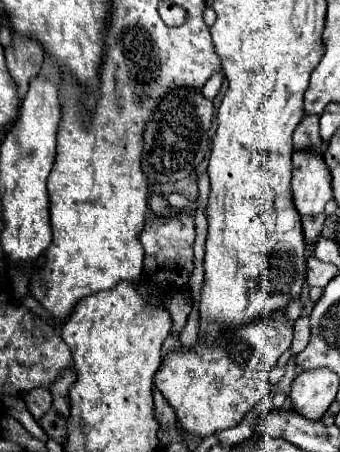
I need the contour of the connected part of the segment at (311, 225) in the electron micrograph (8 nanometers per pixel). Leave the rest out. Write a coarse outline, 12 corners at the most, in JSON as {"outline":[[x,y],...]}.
{"outline":[[324,215],[302,217],[306,243],[312,247],[322,231]]}

